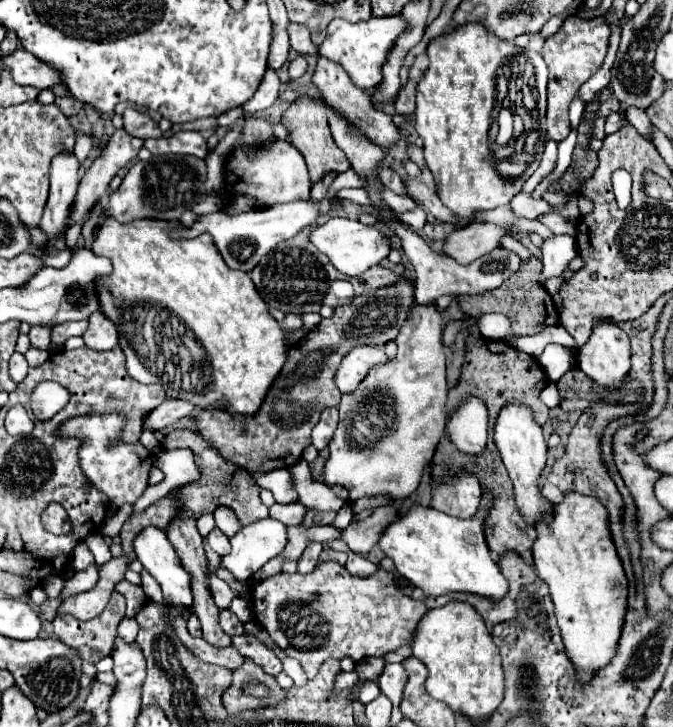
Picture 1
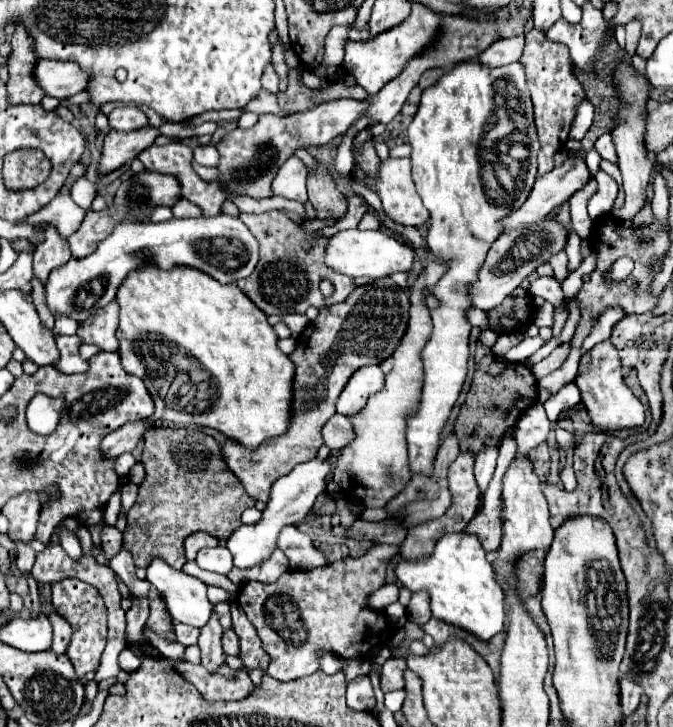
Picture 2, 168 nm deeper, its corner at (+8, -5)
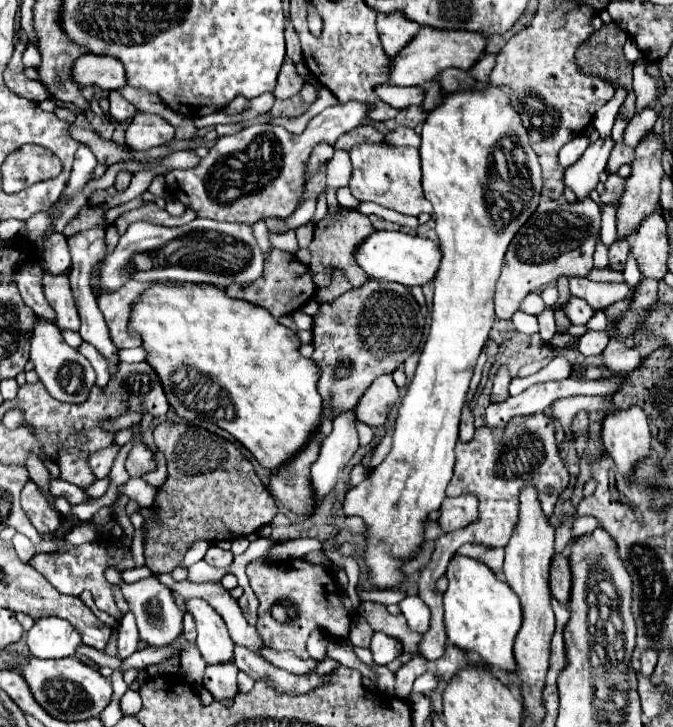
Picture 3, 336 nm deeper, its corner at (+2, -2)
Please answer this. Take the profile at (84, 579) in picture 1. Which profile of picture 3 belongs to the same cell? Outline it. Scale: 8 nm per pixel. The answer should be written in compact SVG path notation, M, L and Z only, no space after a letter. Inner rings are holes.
M30 455L28 461L26 461L26 469L28 469L28 473L30 473L30 479L38 485L38 489L40 489L42 495L46 497L48 505L54 507L56 497L50 493L50 473L48 473L46 465L44 465L36 455Z

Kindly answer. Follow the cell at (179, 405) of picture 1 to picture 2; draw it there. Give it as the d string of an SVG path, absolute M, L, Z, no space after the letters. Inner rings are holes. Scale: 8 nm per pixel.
M130 422L130 424L124 424L120 430L110 432L102 440L102 458L116 458L124 452L132 452L140 442L142 434L146 432L146 428L150 428L150 424Z

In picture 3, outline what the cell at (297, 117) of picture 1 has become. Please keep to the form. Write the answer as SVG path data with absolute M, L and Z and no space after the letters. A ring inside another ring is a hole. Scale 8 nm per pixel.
M338 207L336 213L326 213L326 217L314 227L314 239L310 243L310 253L312 253L312 271L314 271L314 279L318 287L328 287L330 285L330 269L342 269L346 271L350 283L354 287L360 287L368 275L364 275L364 271L360 271L360 267L356 267L354 259L352 259L352 247L356 247L356 243L360 243L360 239L366 239L370 233L374 231L372 223L368 221L366 215L362 215L360 211L354 209L346 209L346 207Z

